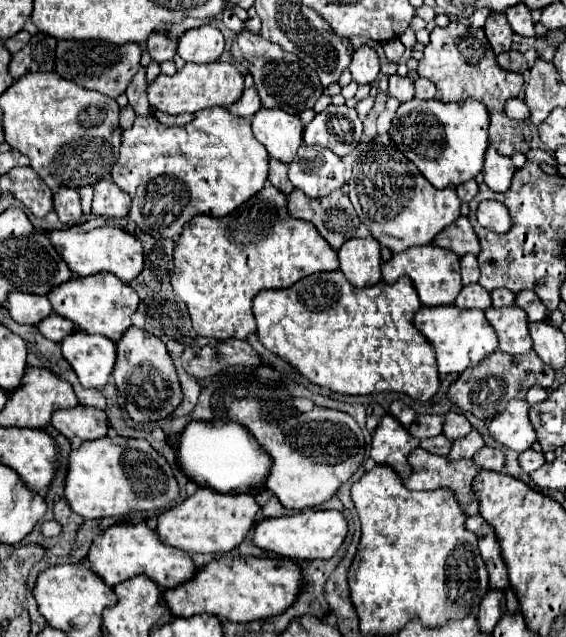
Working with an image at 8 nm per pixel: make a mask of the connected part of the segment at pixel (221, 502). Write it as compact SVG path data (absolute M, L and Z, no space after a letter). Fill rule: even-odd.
M200 487L194 495L158 515L156 533L164 545L176 547L186 553L224 553L246 539L258 511L260 507L250 493L224 495L214 489Z

